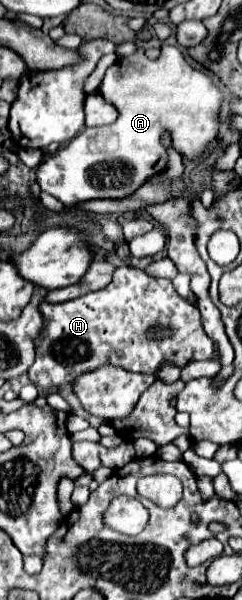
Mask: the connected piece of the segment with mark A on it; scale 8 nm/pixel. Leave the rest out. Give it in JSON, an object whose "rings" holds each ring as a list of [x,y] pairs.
{"rings":[[[162,43],[160,57],[148,59],[144,55],[144,49],[138,49],[134,55],[120,59],[114,63],[100,85],[100,95],[112,103],[118,109],[118,119],[112,125],[106,127],[86,127],[76,139],[72,139],[66,147],[62,147],[58,153],[48,155],[38,171],[36,181],[40,185],[40,191],[50,193],[58,201],[62,201],[66,207],[72,207],[80,201],[88,199],[122,199],[134,193],[144,181],[148,181],[152,175],[158,175],[166,167],[166,149],[160,145],[162,131],[172,133],[172,145],[174,149],[184,157],[198,157],[210,141],[216,139],[218,131],[218,109],[222,103],[222,91],[212,83],[210,75],[204,71],[196,71],[188,65],[182,51],[174,45]]]}

